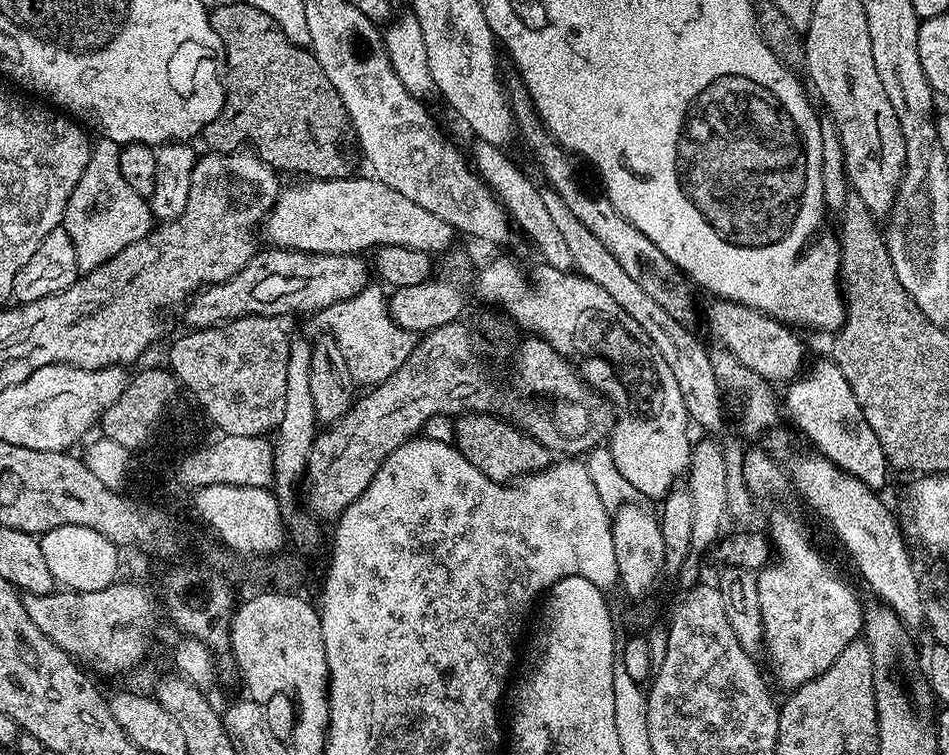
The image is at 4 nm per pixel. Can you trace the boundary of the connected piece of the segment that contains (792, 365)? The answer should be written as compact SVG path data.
M733 300L711 301L708 308L708 330L723 351L734 354L746 370L754 370L773 386L787 386L805 371L804 344L794 336L789 325L753 308L736 304Z

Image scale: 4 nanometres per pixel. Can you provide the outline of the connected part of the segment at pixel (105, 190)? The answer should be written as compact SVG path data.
M100 138L93 143L90 162L86 162L86 170L82 170L82 178L78 178L78 186L74 186L64 211L62 227L70 234L70 242L74 242L76 266L81 273L102 266L102 262L114 258L122 250L126 250L126 246L147 236L154 227L154 217L149 201L135 193L133 187L122 178L122 172L119 169L120 150L121 145L112 140Z

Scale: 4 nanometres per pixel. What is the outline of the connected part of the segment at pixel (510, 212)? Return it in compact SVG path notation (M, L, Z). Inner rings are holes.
M483 142L475 145L471 159L474 161L475 171L481 180L492 189L497 200L500 201L505 213L520 226L521 230L536 240L540 247L540 256L545 265L557 268L562 273L567 273L573 267L570 258L570 250L562 233L556 229L556 225L542 202L542 191L503 153L504 150L497 144L486 144ZM476 159L476 160L475 160ZM516 219L516 220L515 220Z

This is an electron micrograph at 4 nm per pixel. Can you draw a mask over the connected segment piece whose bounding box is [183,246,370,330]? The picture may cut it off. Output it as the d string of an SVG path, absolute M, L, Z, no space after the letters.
M268 246L265 252L264 249L257 251L249 264L234 274L234 278L221 284L210 284L195 293L183 309L184 320L193 330L214 327L240 316L287 318L295 312L319 314L326 308L362 294L362 290L369 287L370 264L364 258L360 254L318 254Z

